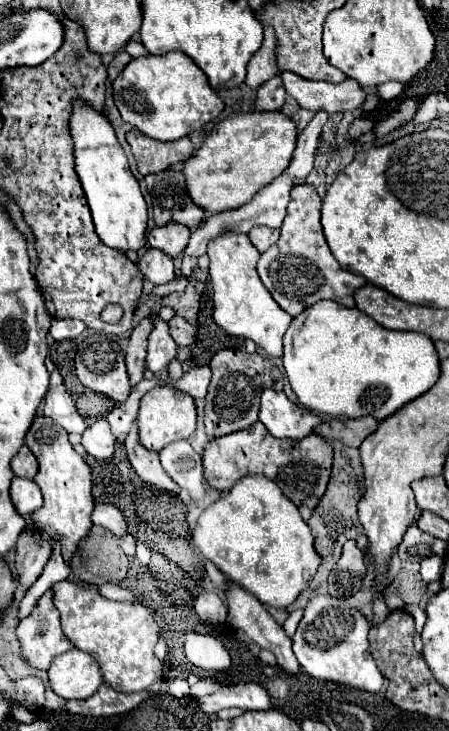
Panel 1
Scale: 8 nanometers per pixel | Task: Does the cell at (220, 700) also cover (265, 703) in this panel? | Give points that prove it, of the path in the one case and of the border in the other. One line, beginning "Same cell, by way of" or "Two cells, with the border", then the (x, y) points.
Same cell, by way of (248, 703)

